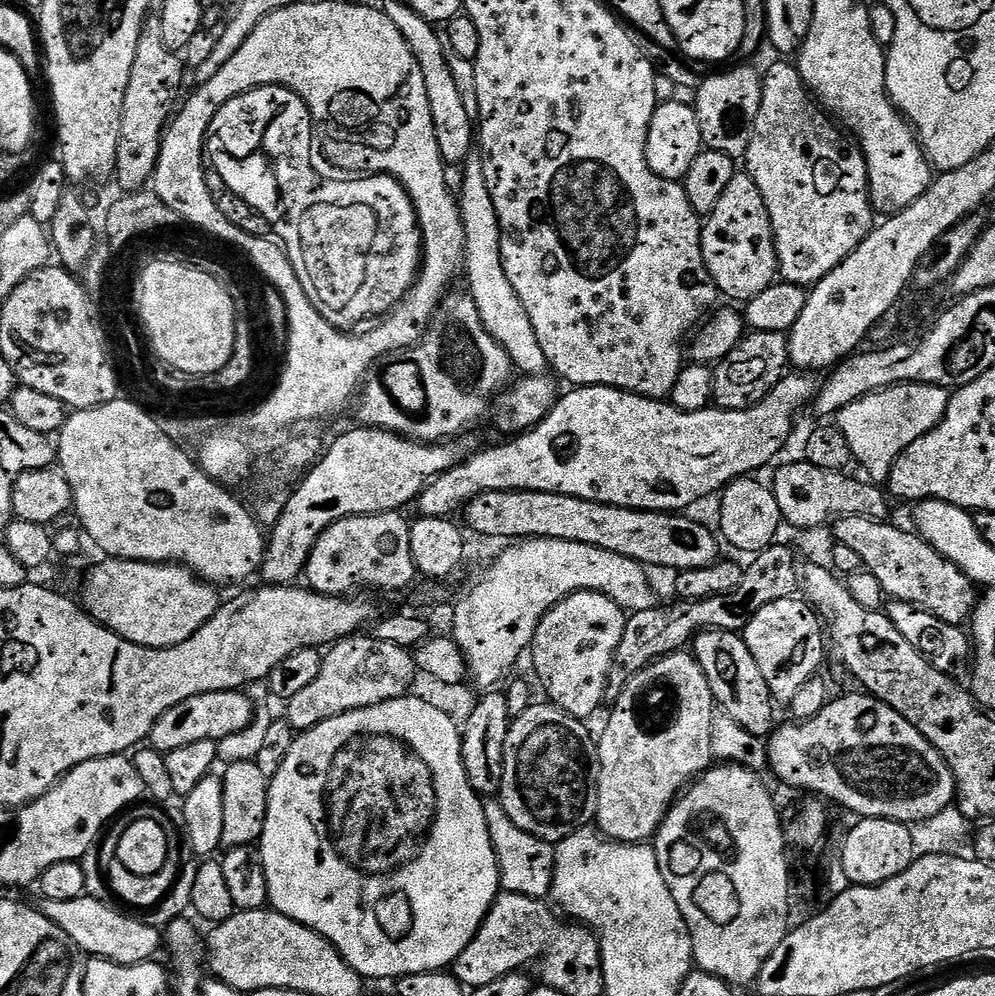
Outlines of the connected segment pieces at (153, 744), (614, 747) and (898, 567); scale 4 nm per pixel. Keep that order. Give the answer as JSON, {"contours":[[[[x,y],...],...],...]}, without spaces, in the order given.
{"contours":[[[[243,691],[211,692],[198,694],[194,698],[186,698],[186,702],[178,702],[178,706],[170,706],[158,722],[154,722],[147,743],[154,750],[165,754],[178,750],[182,746],[190,746],[190,742],[203,740],[219,741],[228,735],[237,734],[251,723],[254,703]]],[[[684,650],[674,652],[670,656],[661,656],[648,664],[641,672],[634,674],[626,682],[621,696],[618,697],[614,707],[611,709],[613,712],[608,716],[608,725],[605,726],[604,733],[598,736],[598,775],[596,777],[596,818],[594,824],[607,839],[617,844],[642,844],[651,841],[659,832],[662,821],[667,818],[668,809],[676,803],[686,785],[713,767],[714,757],[711,752],[710,742],[713,707],[714,701],[711,688],[707,684],[707,676],[703,673],[702,666],[699,665],[694,655]]],[[[841,516],[834,524],[835,543],[850,546],[850,550],[854,550],[854,554],[860,556],[861,565],[870,574],[874,574],[878,582],[882,582],[885,597],[910,602],[917,609],[925,608],[926,611],[932,612],[928,614],[947,624],[967,625],[978,603],[978,588],[974,581],[954,562],[938,554],[938,550],[930,547],[915,531],[903,532],[902,529],[895,528],[892,524],[883,524],[884,522],[883,519],[870,516]]]]}

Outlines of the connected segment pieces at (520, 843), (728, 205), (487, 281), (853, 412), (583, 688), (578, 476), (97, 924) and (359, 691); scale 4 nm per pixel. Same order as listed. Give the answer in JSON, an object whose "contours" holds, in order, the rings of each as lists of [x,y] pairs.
{"contours":[[[[485,799],[484,813],[486,814],[486,826],[490,830],[490,838],[496,851],[496,861],[500,867],[501,889],[504,892],[513,892],[523,896],[547,897],[551,893],[554,878],[555,847],[547,840],[534,838],[534,834],[526,834],[526,830],[518,830],[518,826],[510,822],[499,799]]],[[[735,174],[730,178],[722,198],[718,198],[718,206],[709,212],[702,224],[700,245],[706,262],[706,270],[710,270],[710,278],[716,283],[717,293],[729,296],[732,300],[747,302],[762,294],[778,276],[776,262],[776,239],[772,233],[772,223],[766,210],[766,202],[758,190],[758,186],[747,174]]],[[[473,152],[462,166],[462,184],[458,188],[460,217],[463,220],[464,234],[464,267],[463,275],[468,275],[466,291],[474,298],[474,306],[478,306],[478,318],[482,326],[506,350],[511,367],[521,368],[521,373],[538,376],[549,371],[546,354],[542,354],[542,346],[538,342],[538,334],[534,334],[534,325],[530,323],[530,314],[526,314],[526,306],[522,306],[522,298],[514,294],[514,286],[510,286],[510,278],[506,278],[506,270],[502,266],[501,230],[498,226],[497,211],[489,187],[486,186],[483,157]]],[[[896,384],[892,388],[883,388],[881,392],[870,394],[858,402],[850,402],[850,406],[836,413],[834,424],[842,434],[846,434],[846,442],[850,442],[850,450],[857,465],[860,463],[868,472],[888,474],[896,465],[896,459],[944,417],[944,412],[948,408],[949,395],[949,389],[936,388],[932,384]]],[[[575,592],[573,596],[567,596],[551,608],[540,620],[538,630],[532,639],[530,657],[532,656],[532,668],[544,687],[544,692],[549,701],[555,704],[566,714],[574,718],[588,722],[591,716],[605,703],[604,691],[607,686],[607,674],[610,673],[611,660],[615,650],[622,641],[622,634],[626,613],[608,596],[601,592]]],[[[788,374],[784,379],[779,380],[775,390],[766,399],[761,400],[753,408],[743,408],[742,410],[730,410],[729,408],[718,408],[709,406],[697,412],[684,412],[676,408],[671,402],[665,402],[660,398],[649,398],[638,396],[635,392],[624,392],[621,388],[606,384],[594,384],[591,386],[576,386],[559,397],[556,405],[548,411],[548,415],[540,421],[534,428],[521,432],[509,444],[496,444],[493,448],[484,448],[481,452],[476,452],[472,457],[461,459],[449,472],[442,472],[425,486],[424,491],[418,497],[418,510],[420,516],[443,516],[451,517],[455,508],[463,509],[473,496],[482,492],[549,492],[550,494],[566,494],[574,498],[586,498],[590,502],[599,504],[613,504],[619,508],[638,508],[641,512],[666,512],[669,514],[679,513],[681,510],[688,510],[691,504],[696,504],[699,500],[707,498],[711,492],[719,493],[728,487],[734,480],[747,477],[749,474],[756,474],[763,464],[768,464],[784,448],[784,443],[788,440],[788,435],[792,432],[792,419],[796,416],[796,411],[804,403],[811,401],[818,391],[817,381],[812,381],[808,374]]],[[[91,894],[74,898],[70,902],[54,902],[41,899],[38,907],[75,942],[81,953],[92,958],[112,960],[115,964],[141,964],[153,959],[162,948],[162,932],[144,920],[123,916],[108,904],[95,900]]],[[[364,635],[345,636],[344,639],[337,640],[335,644],[331,645],[323,653],[324,661],[322,662],[322,670],[318,670],[318,678],[314,678],[314,682],[310,682],[310,686],[305,686],[300,693],[294,694],[294,698],[286,701],[286,708],[288,708],[286,719],[297,733],[308,732],[314,726],[318,726],[330,718],[338,718],[338,714],[346,714],[350,710],[362,710],[387,700],[393,700],[405,695],[411,689],[408,687],[411,686],[412,679],[418,676],[413,653],[402,646],[382,642],[376,639],[375,635]]]]}

